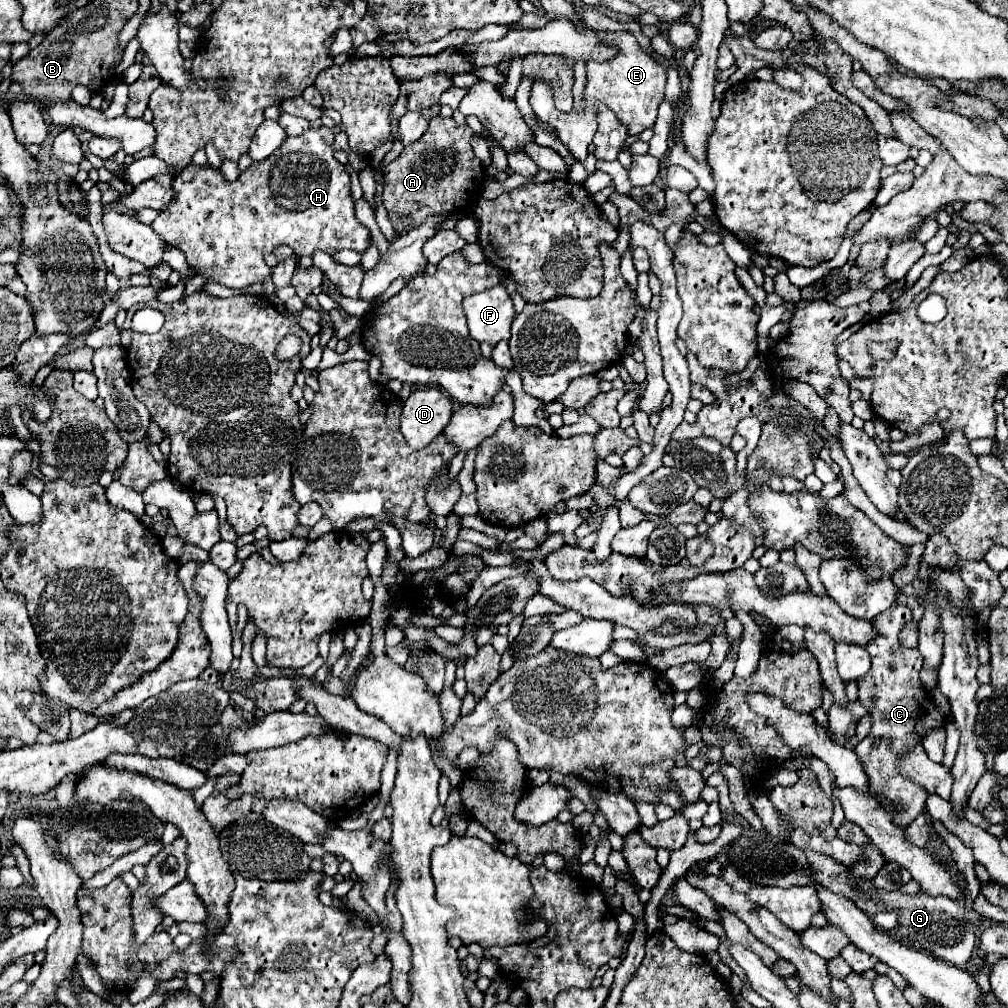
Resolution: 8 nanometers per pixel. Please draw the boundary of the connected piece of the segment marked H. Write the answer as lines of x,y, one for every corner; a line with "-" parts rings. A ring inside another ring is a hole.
328,127
310,129
310,131
306,131
304,135
298,135
298,137
286,137
286,141
278,147
278,151
274,151
274,153
272,153
268,159
264,159
264,161
254,161
246,171
242,171
242,173
238,175
236,181
228,181
228,179
224,177
222,169
214,169
212,165
200,167
200,165
190,163
188,167
184,167
184,171
180,171
180,173
174,177
174,181
172,181
172,185
170,185
170,189
174,191
174,197
170,199
170,203
168,203
164,209
160,209
158,217
156,217
154,223
152,223
152,229
154,229
168,245
178,247
178,249
182,251
182,253
186,255
186,259
188,259
188,265
190,265
192,269
196,269
198,275
202,275
202,277
206,277
206,279
210,279
210,281
214,281
214,283
220,283
220,285
224,285
224,287
230,287
230,289
242,289
242,287
248,287
248,285
252,285
252,283
264,283
264,279
268,279
268,277
272,275
272,269
266,265
264,255
266,255
266,253
272,253
272,251
274,251
276,247
280,247
280,245
290,245
298,257
302,257
302,255
314,255
314,251
324,251
324,253
332,255
332,253
342,251
342,249
354,249
354,251
364,253
366,247
368,247
368,243
370,243
370,231
368,231
368,227
364,227
364,225
354,217
354,201
350,199
350,175
348,175
346,167
344,167
342,163
338,163
338,161
332,157
332,151
334,151
334,149
332,149
332,143
334,143
334,133
332,133
332,129
328,129

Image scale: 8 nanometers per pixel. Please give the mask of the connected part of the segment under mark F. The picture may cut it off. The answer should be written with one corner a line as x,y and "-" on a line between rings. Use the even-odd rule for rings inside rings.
504,283
464,299
464,311
468,319
468,331
476,341
488,341
490,345
496,345
502,339
510,339
514,305

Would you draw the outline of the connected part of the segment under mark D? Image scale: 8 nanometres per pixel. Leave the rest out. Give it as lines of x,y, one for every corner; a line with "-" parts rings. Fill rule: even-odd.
420,387
404,401
400,431
412,449
424,449
450,421
454,403
440,387

